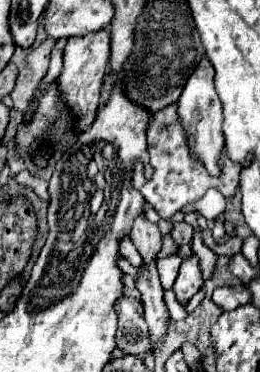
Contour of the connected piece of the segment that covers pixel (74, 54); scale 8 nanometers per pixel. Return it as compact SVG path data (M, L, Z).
M101 30L101 32L93 32L87 36L73 36L67 40L65 50L63 50L63 72L57 78L59 88L65 96L67 106L75 112L75 116L79 118L77 130L85 130L93 124L97 108L99 108L99 94L101 94L101 86L103 86L103 78L107 74L107 64L109 64L109 56L111 56L111 34L109 30Z

